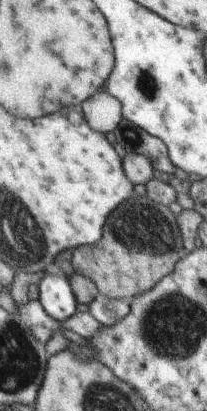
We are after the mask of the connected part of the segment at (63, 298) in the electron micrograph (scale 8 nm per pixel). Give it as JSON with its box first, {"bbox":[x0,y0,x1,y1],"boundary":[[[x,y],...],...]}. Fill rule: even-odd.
{"bbox":[38,266,76,321],"boundary":[[[53,266],[44,273],[46,275],[38,281],[38,299],[44,313],[56,321],[68,320],[76,312],[76,297],[70,287],[70,281]]]}

